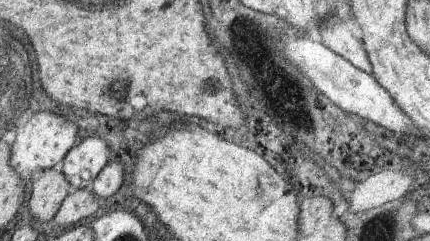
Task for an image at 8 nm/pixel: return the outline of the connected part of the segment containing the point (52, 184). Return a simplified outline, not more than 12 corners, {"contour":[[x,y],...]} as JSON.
{"contour":[[60,167],[40,171],[28,200],[40,222],[54,220],[71,191]]}

